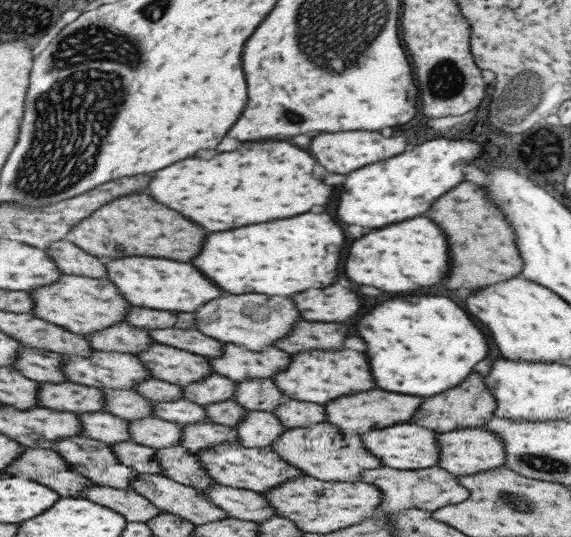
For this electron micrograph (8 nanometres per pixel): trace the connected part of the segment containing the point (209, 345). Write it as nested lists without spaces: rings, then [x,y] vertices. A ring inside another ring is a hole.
[[[172,327],[151,329],[147,336],[154,343],[171,346],[179,350],[206,357],[217,358],[222,355],[221,343],[197,332],[196,329],[177,329]]]

